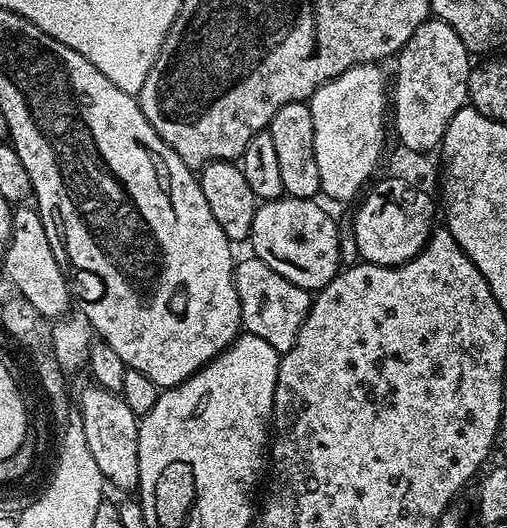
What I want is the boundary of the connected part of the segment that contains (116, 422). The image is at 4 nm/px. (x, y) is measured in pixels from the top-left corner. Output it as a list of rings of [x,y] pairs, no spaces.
[[[90,383],[78,397],[78,413],[84,431],[84,439],[88,439],[88,451],[92,451],[92,459],[96,459],[96,467],[100,467],[103,478],[119,489],[122,495],[130,495],[137,490],[140,479],[140,463],[138,462],[138,418],[124,403],[117,392],[102,389]]]

